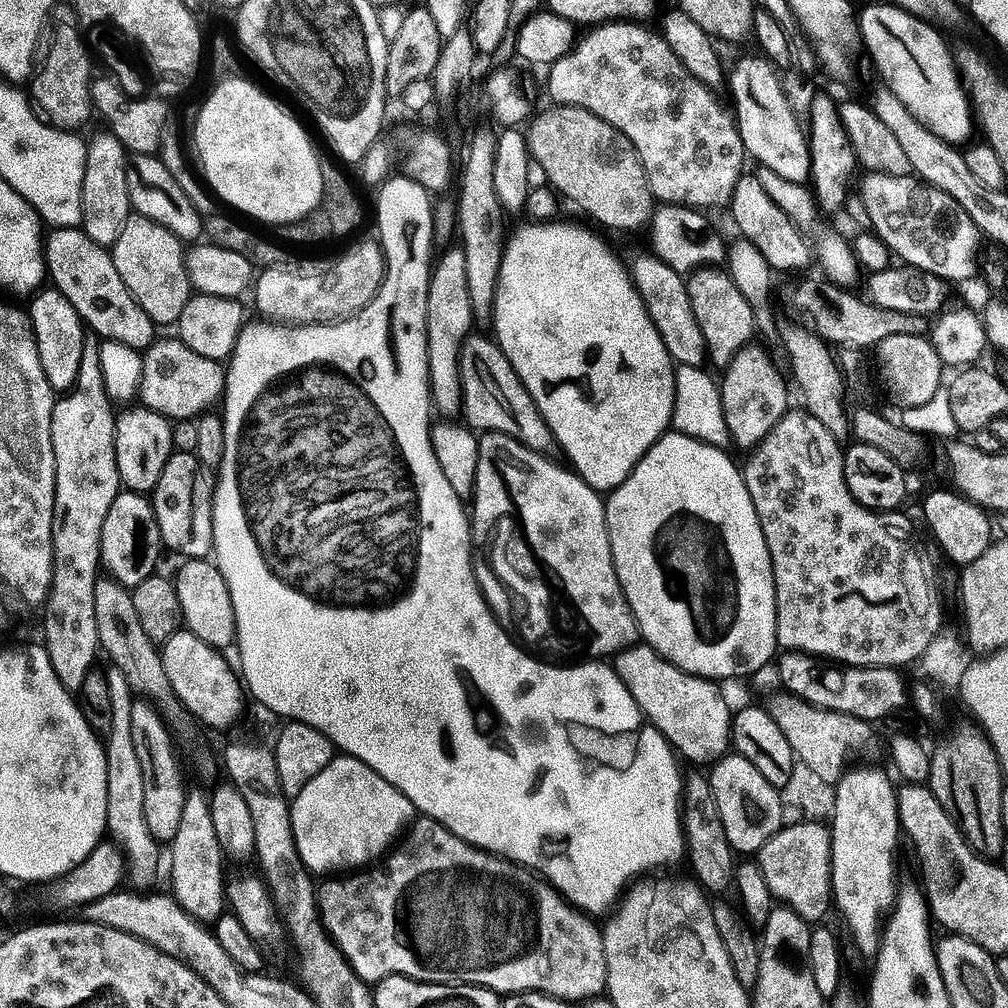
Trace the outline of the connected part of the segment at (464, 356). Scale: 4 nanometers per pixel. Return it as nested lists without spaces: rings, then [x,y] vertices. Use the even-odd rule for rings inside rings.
[[[469,335],[460,345],[460,378],[464,395],[462,416],[467,427],[480,434],[497,432],[500,438],[516,440],[535,452],[551,453],[551,448],[557,447],[556,440],[526,386],[518,378],[510,358],[506,358],[495,339],[488,337],[487,340],[476,335]]]

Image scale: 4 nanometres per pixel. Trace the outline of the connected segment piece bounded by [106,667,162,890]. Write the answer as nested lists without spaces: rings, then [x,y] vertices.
[[[109,667],[106,679],[110,686],[110,702],[114,706],[114,726],[106,740],[106,810],[108,811],[108,831],[111,843],[124,854],[126,876],[131,887],[136,890],[152,890],[160,876],[161,845],[151,836],[145,815],[145,781],[142,779],[141,762],[137,747],[134,746],[131,730],[131,710],[134,693],[126,682],[122,670]]]

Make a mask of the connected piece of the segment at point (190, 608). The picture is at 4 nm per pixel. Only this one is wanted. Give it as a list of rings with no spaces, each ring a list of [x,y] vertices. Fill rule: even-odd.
[[[211,559],[184,560],[181,565],[180,573],[174,576],[174,583],[181,603],[183,627],[214,649],[231,649],[236,642],[236,616],[232,613],[226,578],[222,578],[220,569]]]

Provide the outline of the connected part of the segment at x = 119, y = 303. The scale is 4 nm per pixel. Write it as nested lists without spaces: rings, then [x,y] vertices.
[[[58,228],[53,229],[46,237],[45,237],[45,245],[44,245],[44,261],[45,261],[45,269],[47,275],[50,280],[53,280],[53,287],[70,302],[72,306],[79,312],[79,316],[83,318],[85,325],[99,338],[103,341],[114,341],[118,342],[124,346],[130,347],[130,349],[134,349],[137,352],[147,351],[148,348],[155,343],[158,328],[157,325],[154,324],[153,320],[150,318],[148,314],[140,306],[138,306],[137,300],[130,294],[130,290],[127,289],[125,282],[122,279],[121,274],[118,273],[118,268],[114,266],[114,260],[112,258],[112,253],[107,247],[103,247],[98,245],[98,243],[94,242],[86,233],[80,228]]]

